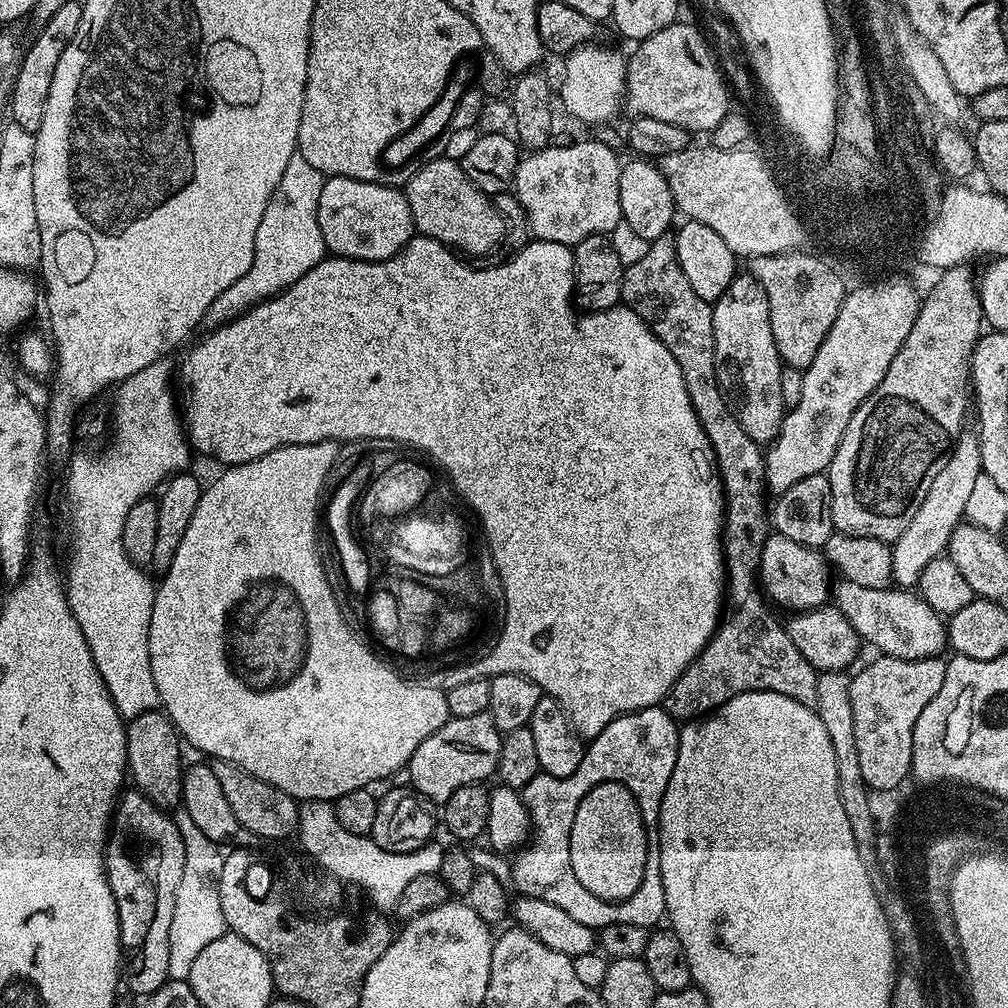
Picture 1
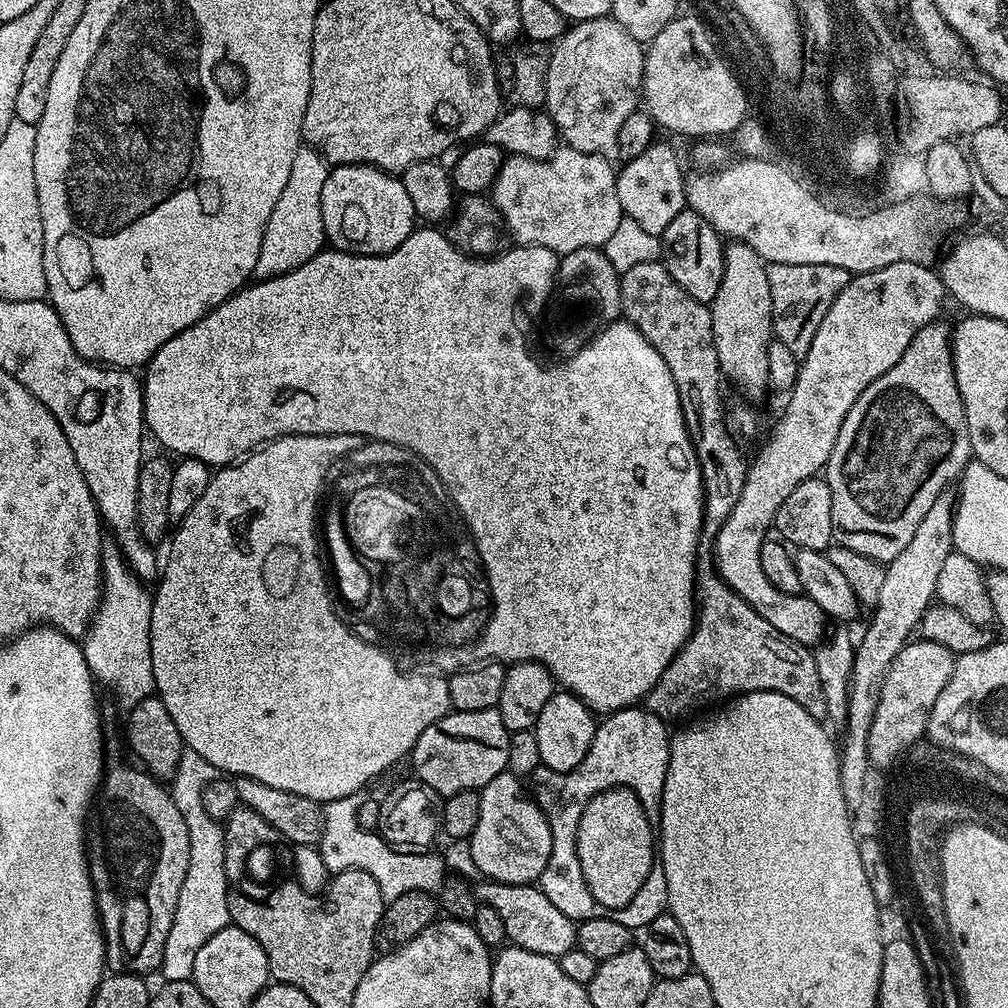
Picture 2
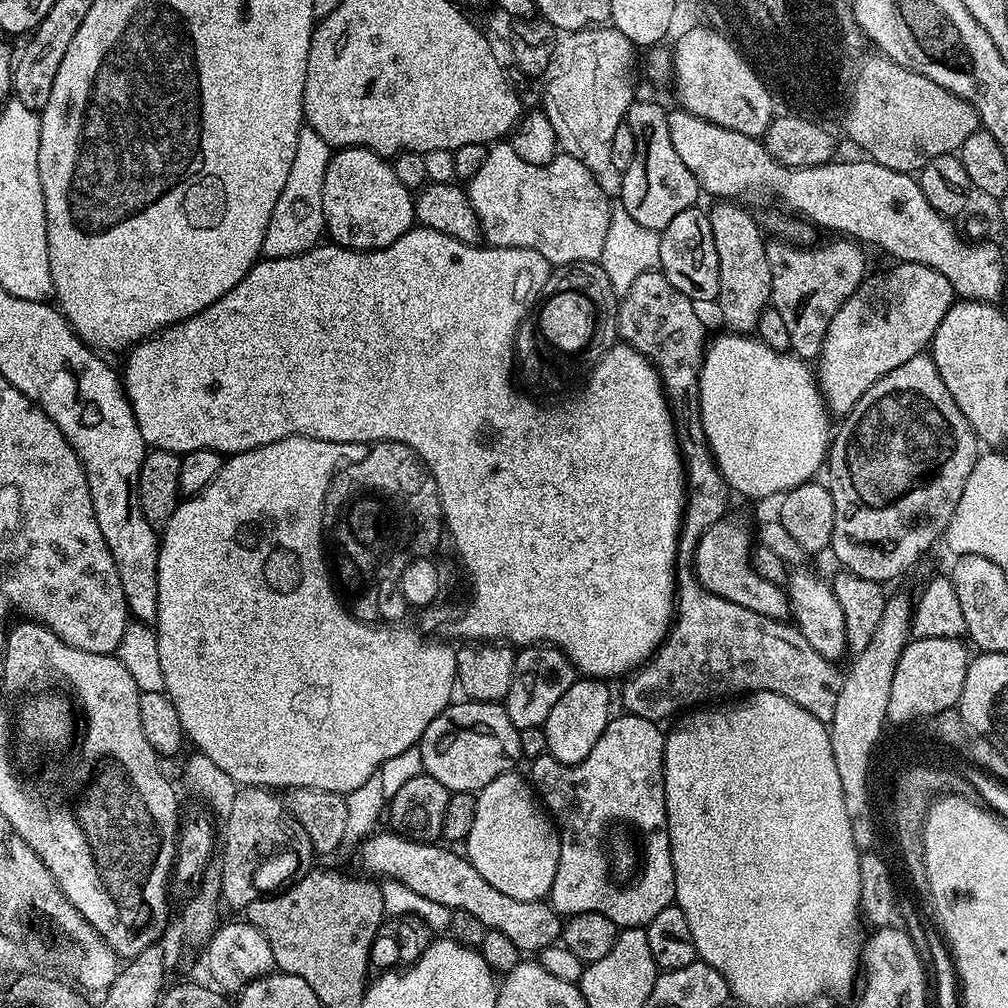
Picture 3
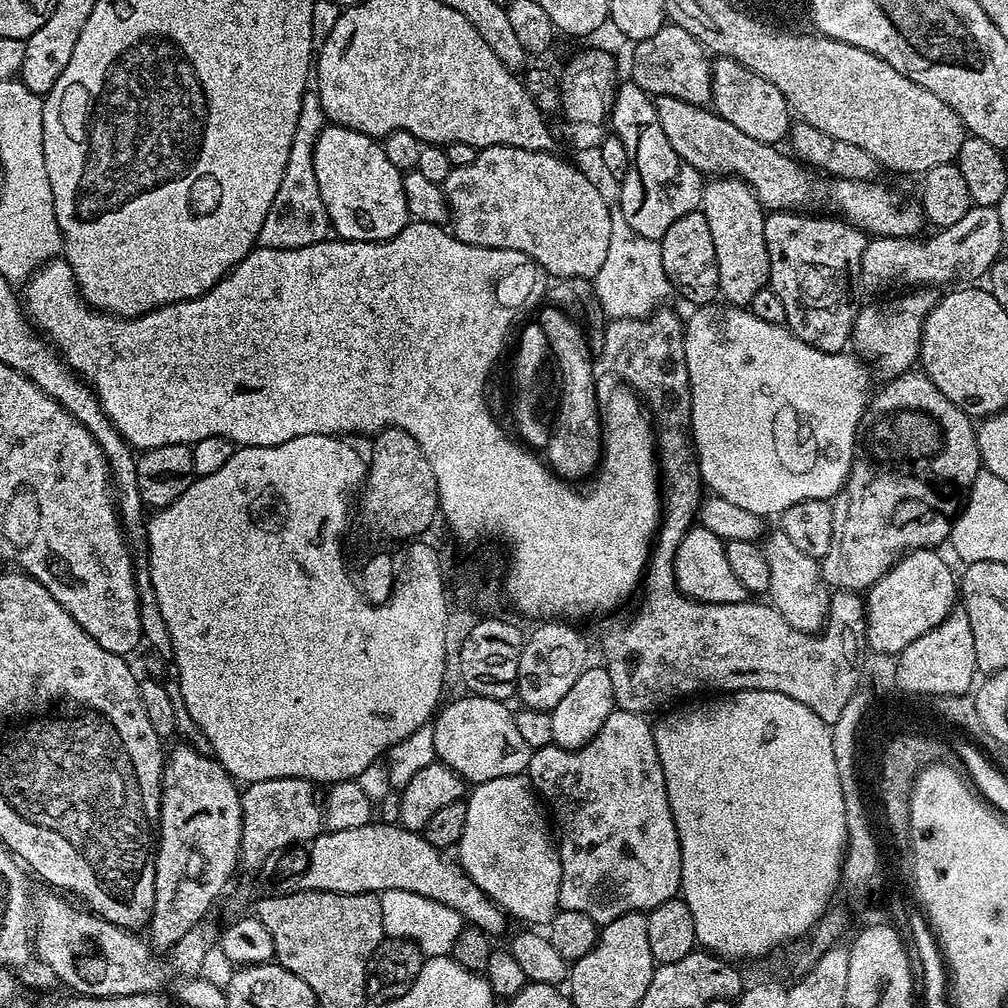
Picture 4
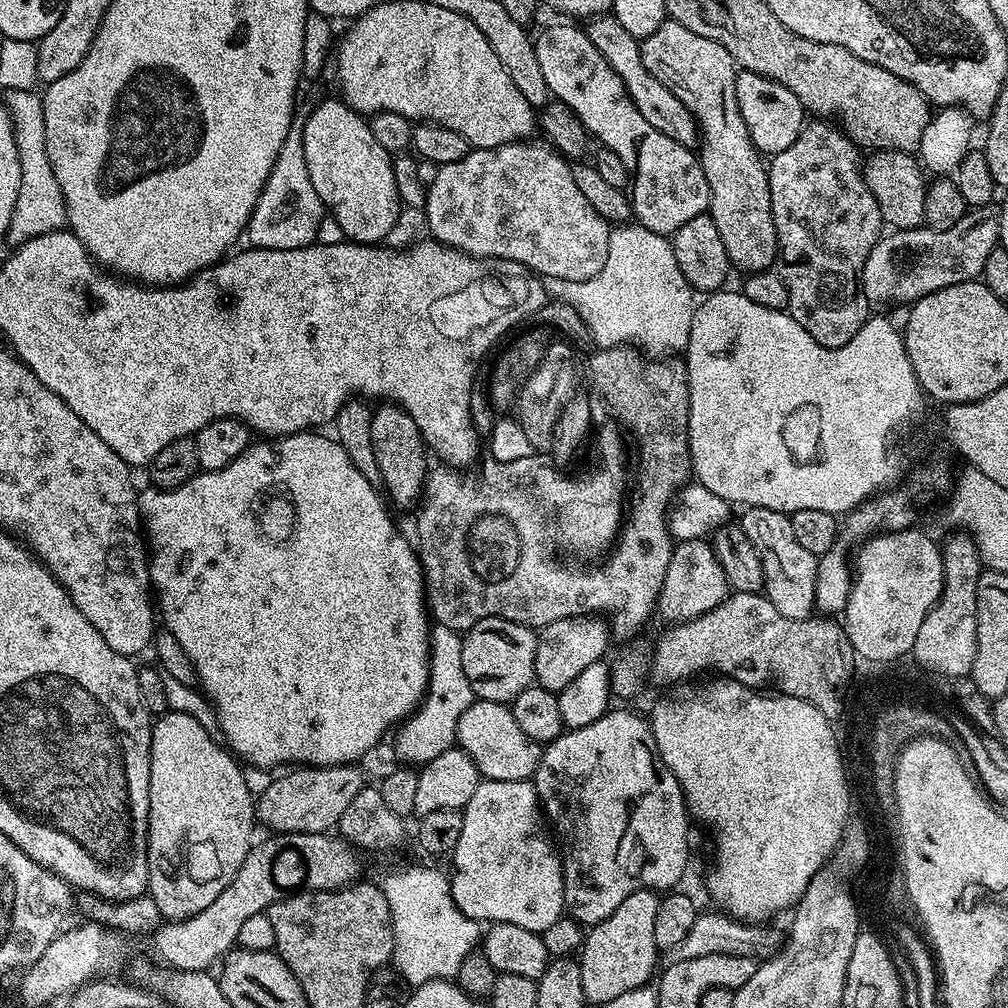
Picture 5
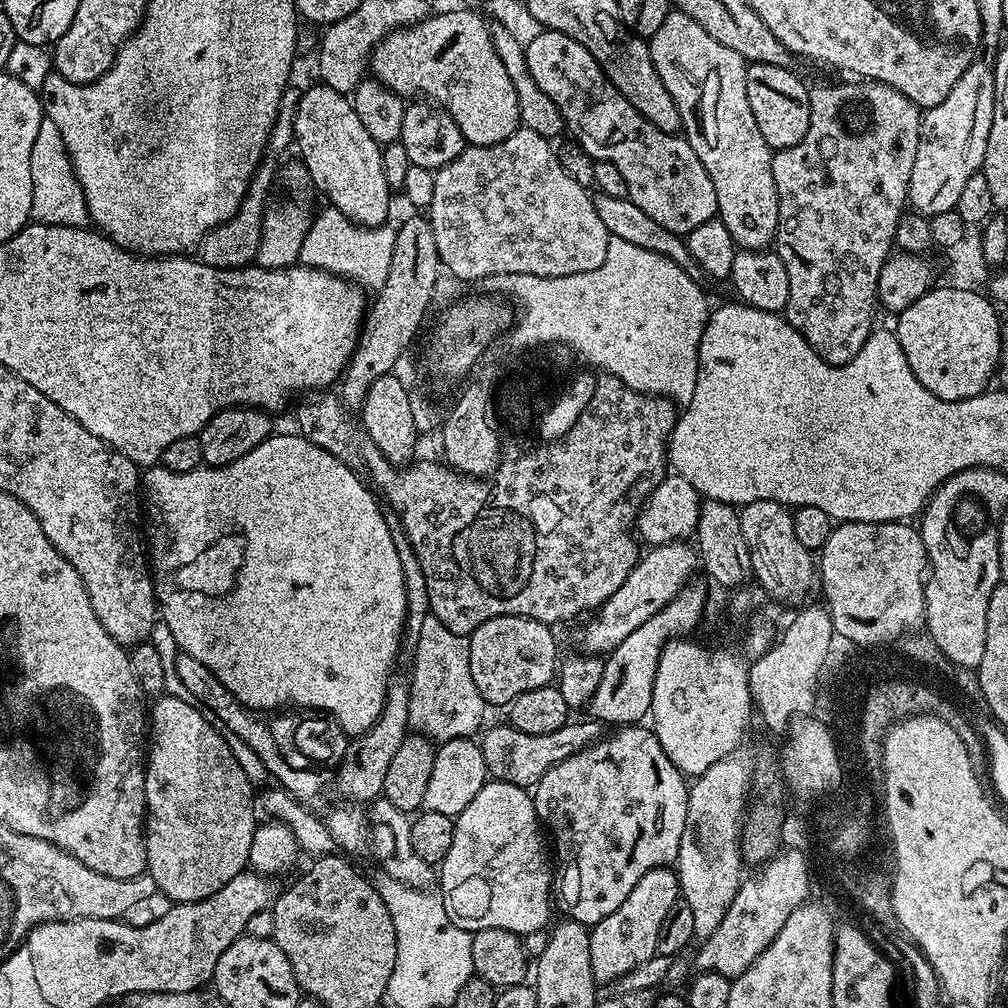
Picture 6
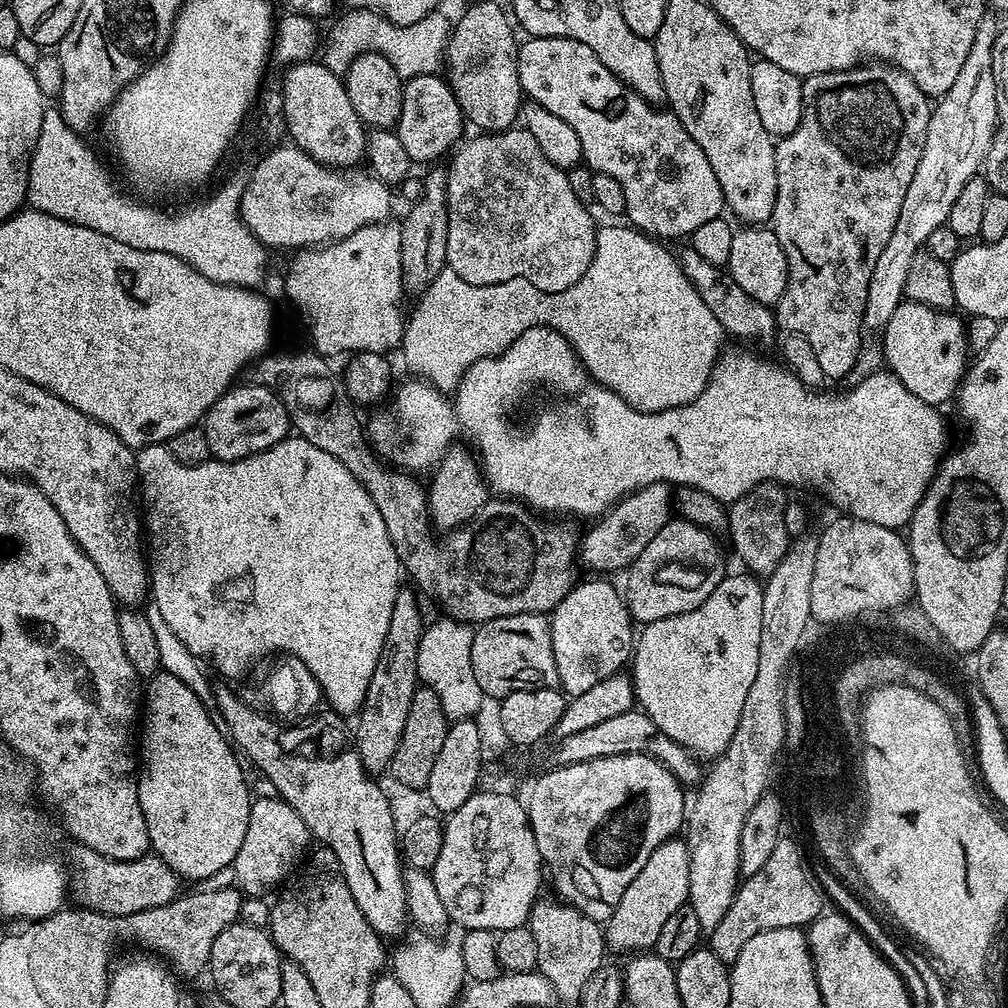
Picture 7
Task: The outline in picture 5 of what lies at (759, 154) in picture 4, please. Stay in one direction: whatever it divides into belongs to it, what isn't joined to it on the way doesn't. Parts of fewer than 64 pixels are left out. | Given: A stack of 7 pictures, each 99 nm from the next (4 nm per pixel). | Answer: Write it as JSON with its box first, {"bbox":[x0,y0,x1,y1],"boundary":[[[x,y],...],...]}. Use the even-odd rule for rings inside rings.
{"bbox":[586,14,698,149],"boundary":[[[611,14],[587,17],[586,31],[590,42],[594,42],[594,50],[598,50],[598,54],[610,62],[614,74],[622,78],[622,86],[626,86],[634,106],[638,106],[638,114],[642,114],[642,118],[646,118],[654,130],[662,130],[666,138],[674,138],[674,142],[695,149],[698,144],[696,119],[690,110],[686,110],[686,106],[682,106],[682,102],[678,102],[678,98],[674,98],[674,94],[670,94],[670,90],[666,90],[666,86],[662,86],[662,82],[658,82],[658,78],[654,78],[654,74],[646,70],[646,66],[642,66],[641,41],[632,36],[630,30],[622,27],[622,22],[618,22],[618,18]]]}

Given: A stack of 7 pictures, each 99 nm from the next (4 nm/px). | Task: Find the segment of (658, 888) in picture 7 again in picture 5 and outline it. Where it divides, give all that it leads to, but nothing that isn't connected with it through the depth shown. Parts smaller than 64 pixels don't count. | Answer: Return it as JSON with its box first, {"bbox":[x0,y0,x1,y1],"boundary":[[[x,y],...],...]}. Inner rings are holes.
{"bbox":[578,888,661,1006],"boundary":[[[643,888],[630,894],[630,898],[626,898],[626,902],[622,902],[614,914],[610,914],[610,918],[587,929],[578,959],[584,999],[589,1005],[599,1006],[649,983],[652,970],[658,964],[654,917],[658,914],[660,902],[661,897],[655,891]]]}

